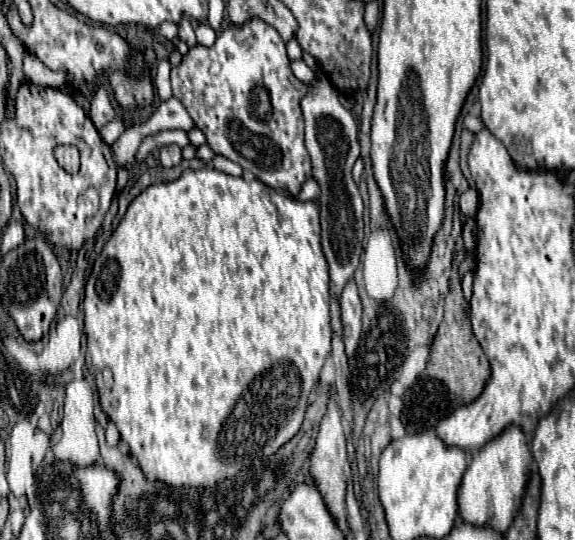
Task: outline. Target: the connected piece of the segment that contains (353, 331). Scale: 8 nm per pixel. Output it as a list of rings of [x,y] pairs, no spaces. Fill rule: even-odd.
[[[349,281],[341,293],[341,323],[345,353],[347,357],[351,357],[361,337],[361,299],[357,295],[357,287],[353,281]]]

